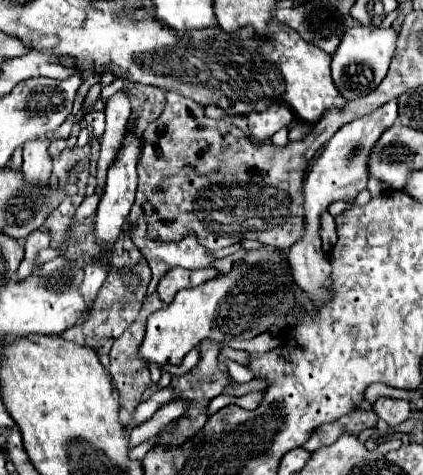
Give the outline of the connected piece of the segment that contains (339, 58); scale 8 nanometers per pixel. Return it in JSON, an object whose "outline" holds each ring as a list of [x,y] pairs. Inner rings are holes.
{"outline":[[[356,25],[354,29],[348,29],[346,37],[342,37],[342,45],[338,45],[338,51],[332,55],[332,79],[340,95],[350,101],[364,97],[366,93],[374,91],[378,83],[386,77],[394,49],[396,49],[398,31],[388,27],[368,27],[368,25]]]}

